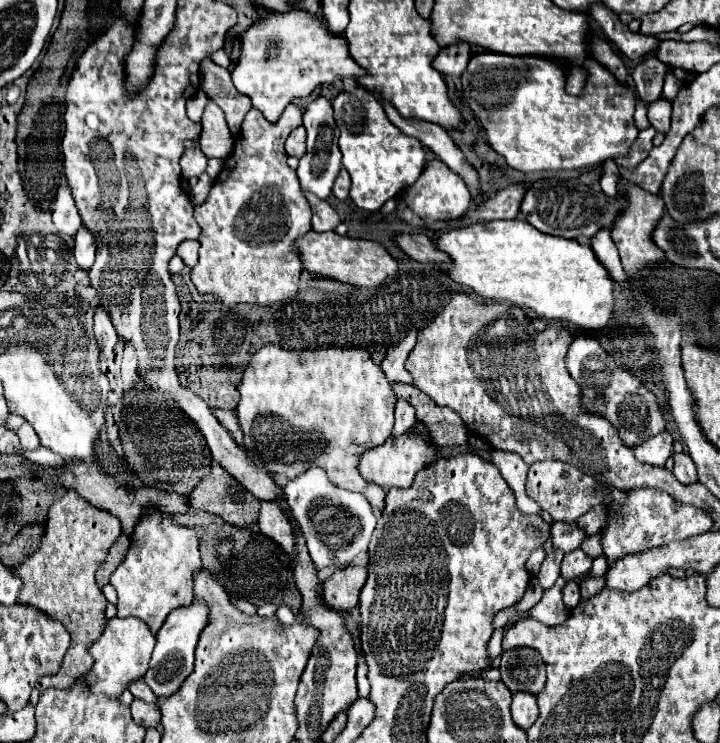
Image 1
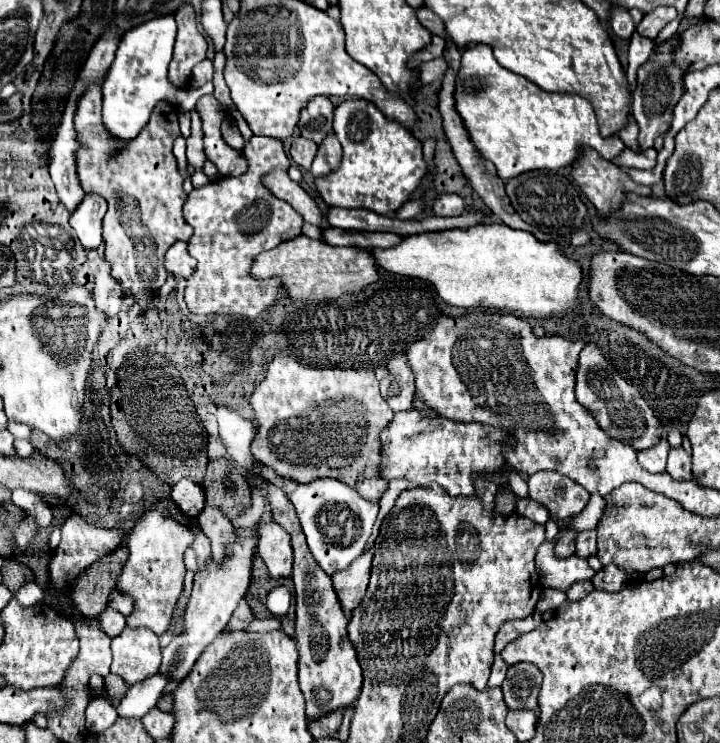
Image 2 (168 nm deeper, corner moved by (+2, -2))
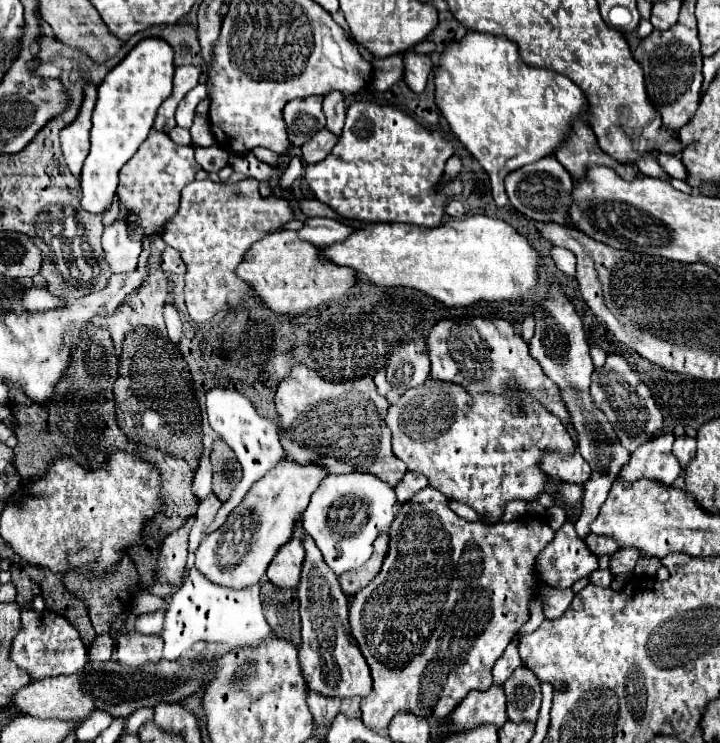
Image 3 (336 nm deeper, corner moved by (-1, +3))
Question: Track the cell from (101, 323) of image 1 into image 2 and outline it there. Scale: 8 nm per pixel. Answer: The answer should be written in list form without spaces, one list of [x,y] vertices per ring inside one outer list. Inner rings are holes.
[[[101,260],[99,270],[95,274],[95,288],[93,298],[99,310],[107,314],[107,318],[113,318],[123,302],[123,290],[121,284],[111,276],[111,264],[107,260]]]

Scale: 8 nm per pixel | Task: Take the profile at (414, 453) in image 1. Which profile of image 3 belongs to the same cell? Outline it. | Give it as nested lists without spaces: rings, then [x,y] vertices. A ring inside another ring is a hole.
[[[426,379],[426,383],[422,383],[416,389],[408,389],[404,397],[400,397],[388,409],[386,425],[392,431],[392,451],[398,459],[406,463],[408,471],[422,473],[428,479],[430,487],[440,489],[454,501],[470,505],[474,511],[486,517],[484,519],[486,523],[498,523],[506,501],[510,499],[534,501],[540,493],[544,493],[548,475],[538,469],[544,449],[556,449],[560,453],[574,451],[574,441],[568,435],[562,421],[556,415],[548,413],[532,397],[524,397],[524,411],[522,411],[508,397],[488,393],[472,397],[458,385],[434,379]]]

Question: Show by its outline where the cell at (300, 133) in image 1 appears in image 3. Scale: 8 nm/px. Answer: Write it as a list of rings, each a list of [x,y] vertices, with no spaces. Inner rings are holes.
[[[322,129],[320,133],[312,135],[312,139],[302,145],[302,159],[304,159],[304,163],[318,163],[318,161],[322,161],[332,151],[336,141],[338,141],[338,137],[334,133],[330,133],[328,129]]]

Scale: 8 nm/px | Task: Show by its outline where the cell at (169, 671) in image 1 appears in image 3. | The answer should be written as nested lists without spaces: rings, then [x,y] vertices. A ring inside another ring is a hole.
[[[280,461],[270,473],[252,485],[244,501],[228,515],[224,525],[204,537],[196,549],[196,569],[216,585],[230,589],[248,589],[258,585],[276,551],[292,537],[300,513],[306,509],[310,495],[318,489],[326,471],[316,465],[298,465]],[[218,563],[234,563],[232,567]]]

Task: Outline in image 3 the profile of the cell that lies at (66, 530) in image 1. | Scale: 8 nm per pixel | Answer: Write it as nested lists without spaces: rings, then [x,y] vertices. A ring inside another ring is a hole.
[[[100,635],[92,641],[90,649],[88,649],[88,657],[90,661],[108,661],[112,655],[112,639],[106,637],[102,639]]]

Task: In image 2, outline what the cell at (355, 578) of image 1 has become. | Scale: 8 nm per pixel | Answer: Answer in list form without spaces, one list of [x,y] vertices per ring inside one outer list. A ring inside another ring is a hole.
[[[365,550],[347,570],[341,570],[331,576],[335,592],[337,592],[341,606],[347,614],[353,608],[357,608],[365,596],[365,590],[369,584],[371,560],[373,560],[373,550]]]

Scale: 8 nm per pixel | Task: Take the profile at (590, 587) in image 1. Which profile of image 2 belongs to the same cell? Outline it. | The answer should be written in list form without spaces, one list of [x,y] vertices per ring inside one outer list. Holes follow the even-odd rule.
[[[611,562],[611,564],[603,566],[591,578],[591,582],[593,582],[595,588],[601,588],[601,590],[607,590],[607,592],[617,592],[617,590],[623,588],[623,584],[627,582],[627,578],[629,578],[629,574],[623,568],[619,568],[617,564]]]

